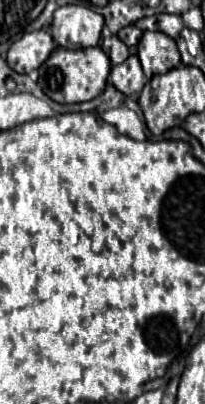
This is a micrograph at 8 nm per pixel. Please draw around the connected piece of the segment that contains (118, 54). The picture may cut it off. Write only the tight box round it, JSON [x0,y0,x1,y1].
[101,36,129,66]

